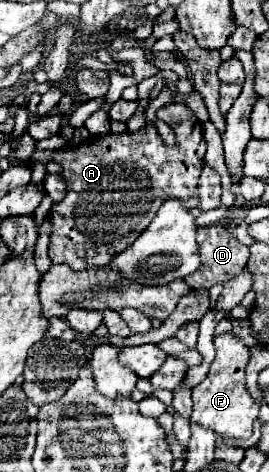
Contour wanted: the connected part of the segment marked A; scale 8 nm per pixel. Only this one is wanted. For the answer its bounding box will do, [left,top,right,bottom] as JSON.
[29,104,203,270]

